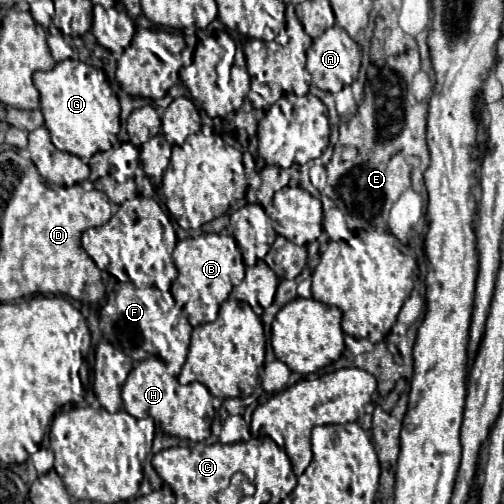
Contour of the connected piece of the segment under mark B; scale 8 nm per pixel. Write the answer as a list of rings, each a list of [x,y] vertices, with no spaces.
[[[214,232],[202,234],[198,238],[186,238],[176,244],[172,258],[178,270],[178,276],[171,287],[176,305],[186,312],[188,320],[192,320],[192,326],[216,320],[218,308],[228,298],[233,284],[240,283],[245,277],[245,264],[235,239]]]

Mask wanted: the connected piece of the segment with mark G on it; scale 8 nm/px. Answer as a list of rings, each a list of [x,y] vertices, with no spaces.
[[[64,60],[64,62],[58,62],[48,72],[36,72],[34,74],[34,86],[40,92],[40,110],[44,114],[46,128],[52,136],[52,144],[58,150],[70,152],[70,154],[82,158],[85,162],[88,162],[96,152],[110,150],[114,146],[116,134],[120,130],[120,104],[118,104],[118,98],[110,88],[106,74],[100,68],[96,68],[96,71],[91,70],[94,66],[88,69],[89,66],[90,64],[86,66],[86,63],[78,62],[78,60]]]

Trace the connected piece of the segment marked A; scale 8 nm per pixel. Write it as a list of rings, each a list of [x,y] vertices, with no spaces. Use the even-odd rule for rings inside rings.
[[[340,26],[328,28],[308,48],[306,68],[308,68],[310,76],[312,76],[311,85],[318,86],[320,90],[326,90],[326,92],[332,92],[332,94],[340,92],[344,84],[352,84],[358,78],[360,56],[362,56],[360,54],[360,46]]]

